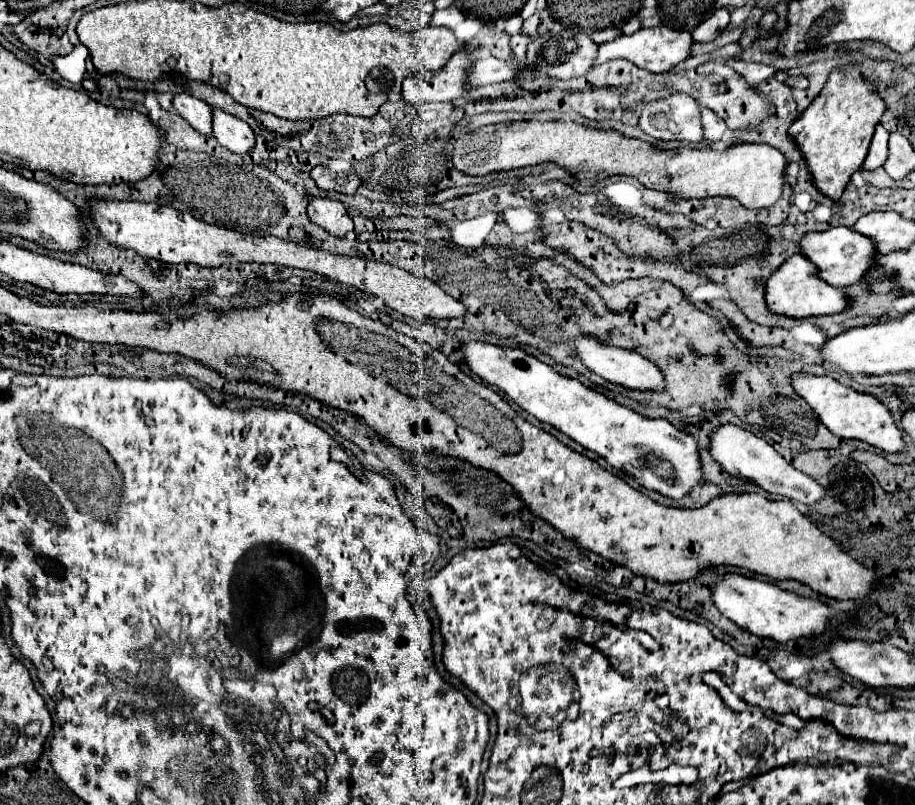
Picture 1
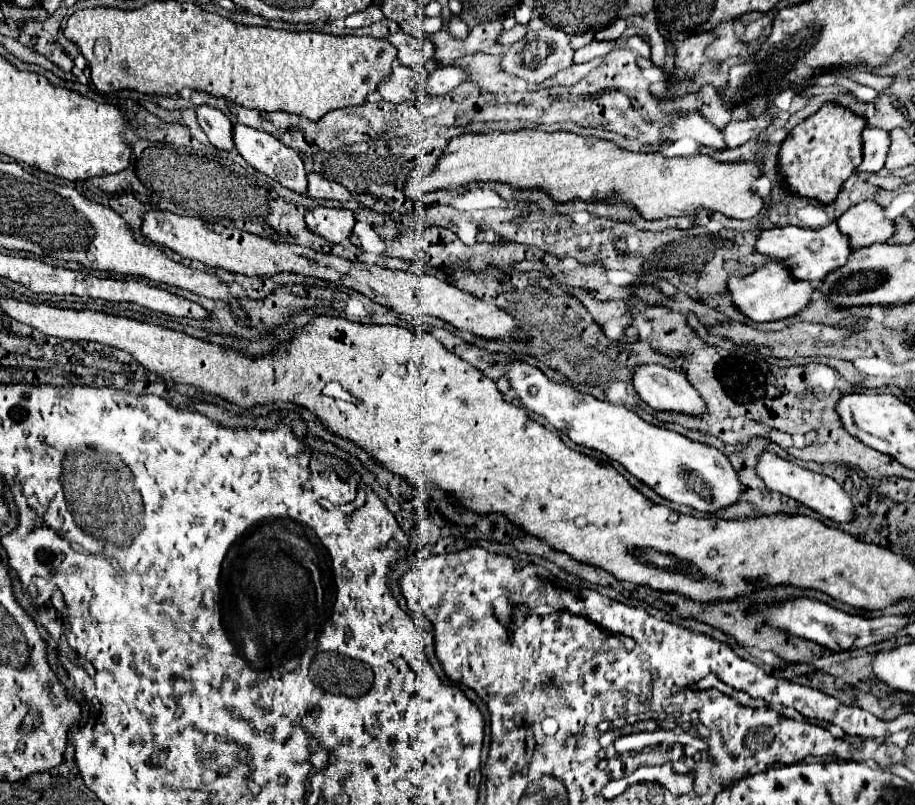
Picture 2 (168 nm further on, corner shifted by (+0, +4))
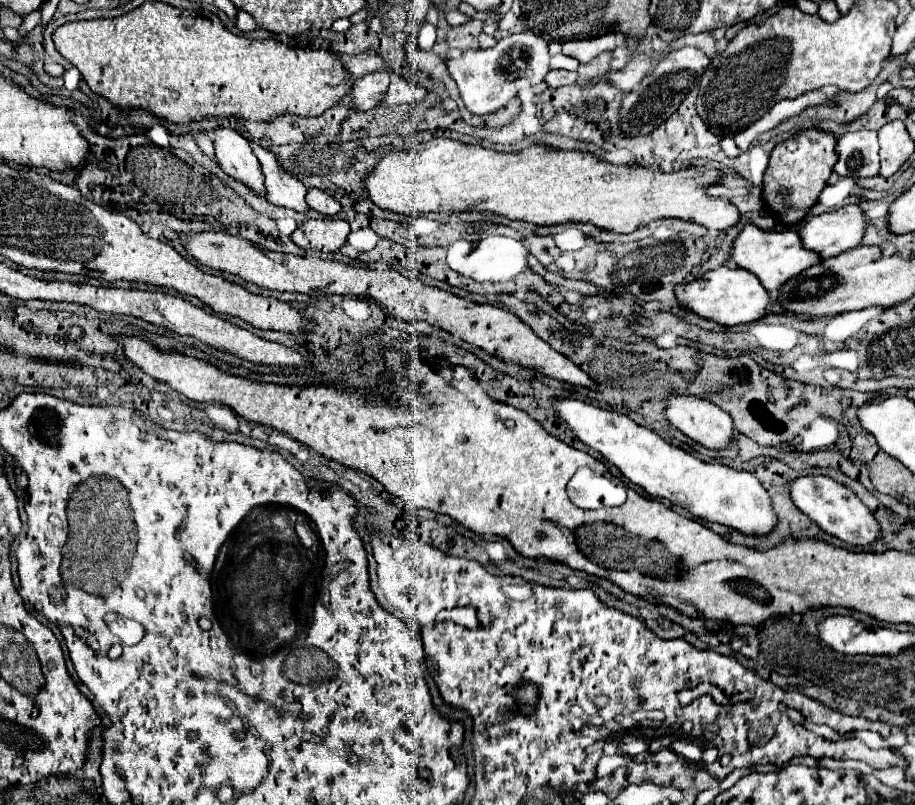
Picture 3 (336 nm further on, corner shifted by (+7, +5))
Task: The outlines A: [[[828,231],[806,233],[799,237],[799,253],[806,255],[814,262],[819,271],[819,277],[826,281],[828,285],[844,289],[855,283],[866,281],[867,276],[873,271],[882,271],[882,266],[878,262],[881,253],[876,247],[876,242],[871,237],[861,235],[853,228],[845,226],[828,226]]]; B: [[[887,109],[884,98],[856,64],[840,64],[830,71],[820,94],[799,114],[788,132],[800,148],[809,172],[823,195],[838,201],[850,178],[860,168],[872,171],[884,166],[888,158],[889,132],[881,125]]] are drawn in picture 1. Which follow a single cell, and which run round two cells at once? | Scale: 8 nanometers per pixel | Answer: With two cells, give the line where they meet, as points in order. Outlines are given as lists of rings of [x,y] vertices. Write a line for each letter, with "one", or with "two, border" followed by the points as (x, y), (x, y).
A: one
B: two, border (880, 124), (873, 130), (865, 159), (861, 164), (862, 167)

